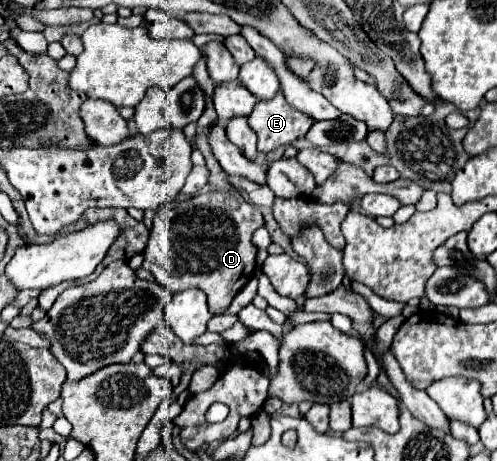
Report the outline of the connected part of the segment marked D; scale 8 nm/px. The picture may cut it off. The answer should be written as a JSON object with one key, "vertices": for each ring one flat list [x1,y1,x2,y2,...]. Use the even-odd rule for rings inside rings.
{"vertices":[[209,192,203,196,187,198,171,208,159,208,155,214,153,230,149,234,149,244,143,252,143,268,155,274,157,282,171,292,181,292,185,288,199,288,207,296,209,312,225,314,231,300,243,286,253,278,255,272,255,246,251,244,253,232,263,226,261,212,247,204,239,192]]}

